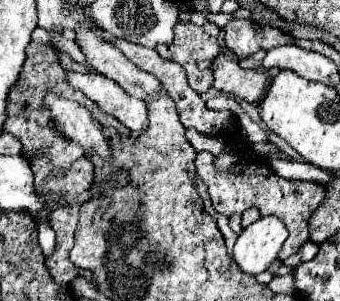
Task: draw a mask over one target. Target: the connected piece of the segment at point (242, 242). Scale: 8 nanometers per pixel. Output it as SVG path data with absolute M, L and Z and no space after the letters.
M275 215L259 217L237 237L233 259L245 273L257 275L261 271L267 271L267 267L277 259L285 239L287 227L281 219Z

